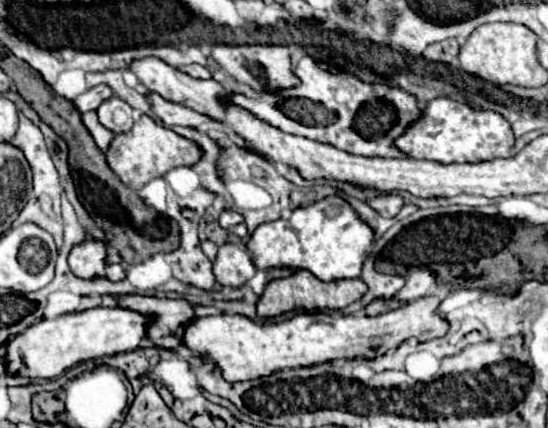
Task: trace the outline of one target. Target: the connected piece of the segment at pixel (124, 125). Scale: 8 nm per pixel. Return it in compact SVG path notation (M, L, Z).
M112 96L106 102L102 102L102 106L96 112L98 112L100 124L106 126L108 130L112 130L114 134L128 132L134 124L134 118L132 118L134 110L130 108L130 104L126 104L118 96Z

